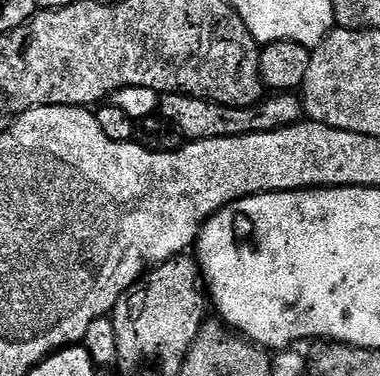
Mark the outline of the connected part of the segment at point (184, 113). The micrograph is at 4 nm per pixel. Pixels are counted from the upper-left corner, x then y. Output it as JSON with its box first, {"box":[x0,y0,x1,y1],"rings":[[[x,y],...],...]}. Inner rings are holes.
{"box":[159,93,304,140],"rings":[[[272,93],[255,107],[227,107],[189,95],[160,95],[159,118],[171,123],[185,140],[221,139],[235,135],[249,135],[259,131],[273,131],[301,122],[304,105],[296,93]]]}

